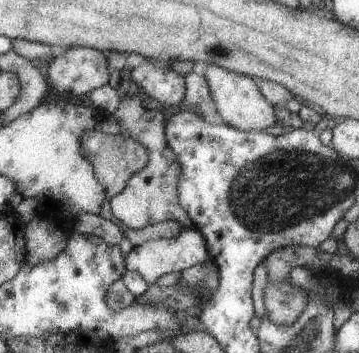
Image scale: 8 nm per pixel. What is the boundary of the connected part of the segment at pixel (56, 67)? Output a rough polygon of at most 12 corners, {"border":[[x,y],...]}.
{"border":[[67,48],[42,68],[56,92],[109,81],[106,54]]}

